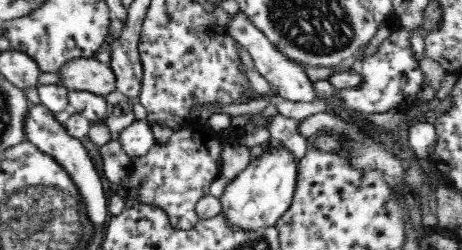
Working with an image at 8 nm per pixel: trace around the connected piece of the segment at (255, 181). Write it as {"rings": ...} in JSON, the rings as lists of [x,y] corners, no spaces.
{"rings":[[[267,144],[263,154],[251,160],[241,173],[229,181],[225,191],[218,197],[227,222],[245,231],[258,230],[277,223],[293,201],[299,177],[297,167],[298,163],[291,150],[283,144]]]}

